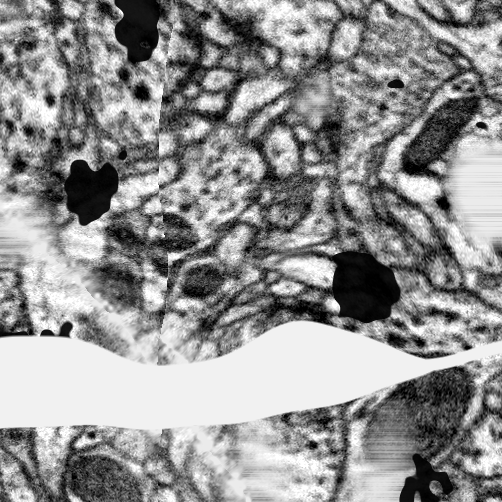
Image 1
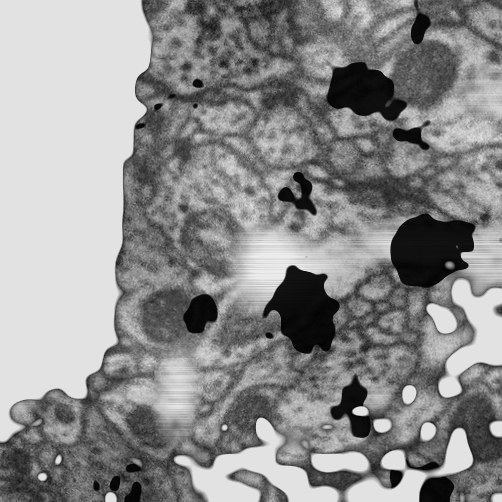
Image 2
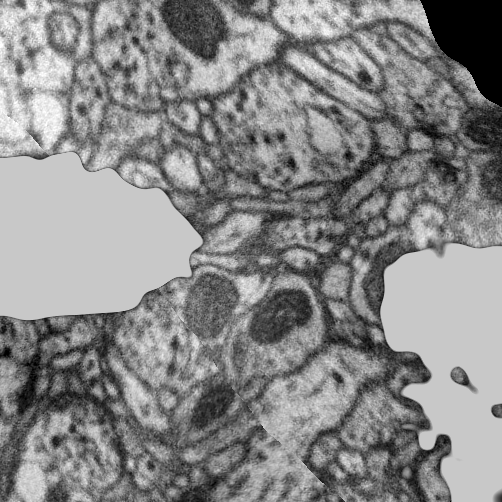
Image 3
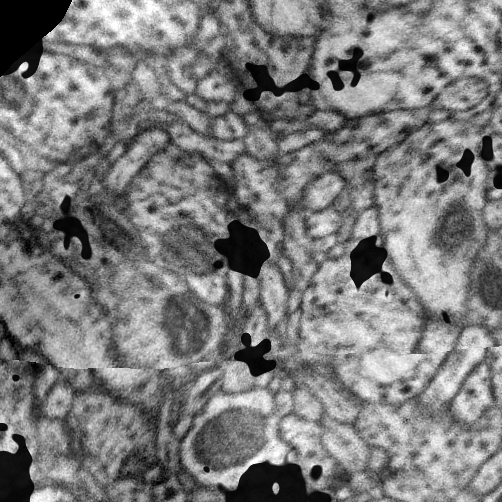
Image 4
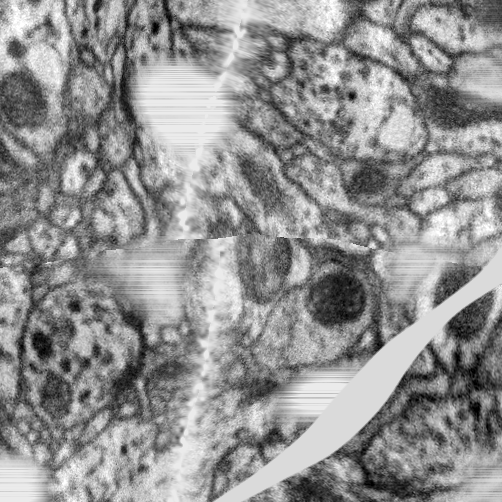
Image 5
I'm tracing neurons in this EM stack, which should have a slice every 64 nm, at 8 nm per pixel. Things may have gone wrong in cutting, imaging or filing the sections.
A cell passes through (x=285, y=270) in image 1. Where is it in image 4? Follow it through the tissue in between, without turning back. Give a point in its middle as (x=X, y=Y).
(x=326, y=221)

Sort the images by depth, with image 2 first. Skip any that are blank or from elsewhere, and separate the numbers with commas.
2, 5, 4, 3, 1

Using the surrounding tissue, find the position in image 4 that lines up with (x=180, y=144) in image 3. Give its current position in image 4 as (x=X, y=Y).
(x=346, y=223)

